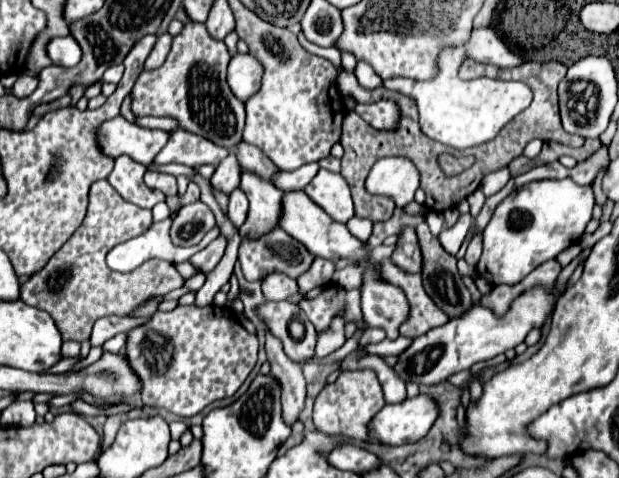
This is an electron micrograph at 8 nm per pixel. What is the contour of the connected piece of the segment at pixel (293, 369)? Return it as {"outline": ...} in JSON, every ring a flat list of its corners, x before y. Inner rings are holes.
{"outline":[[267,332,265,350,267,350,267,360,271,362,271,374,279,378,279,384,283,388,283,394,281,394,283,420,287,426,293,426,299,420,301,410,305,408,307,382,303,378,303,370,297,362,287,358,281,342,269,332]]}

